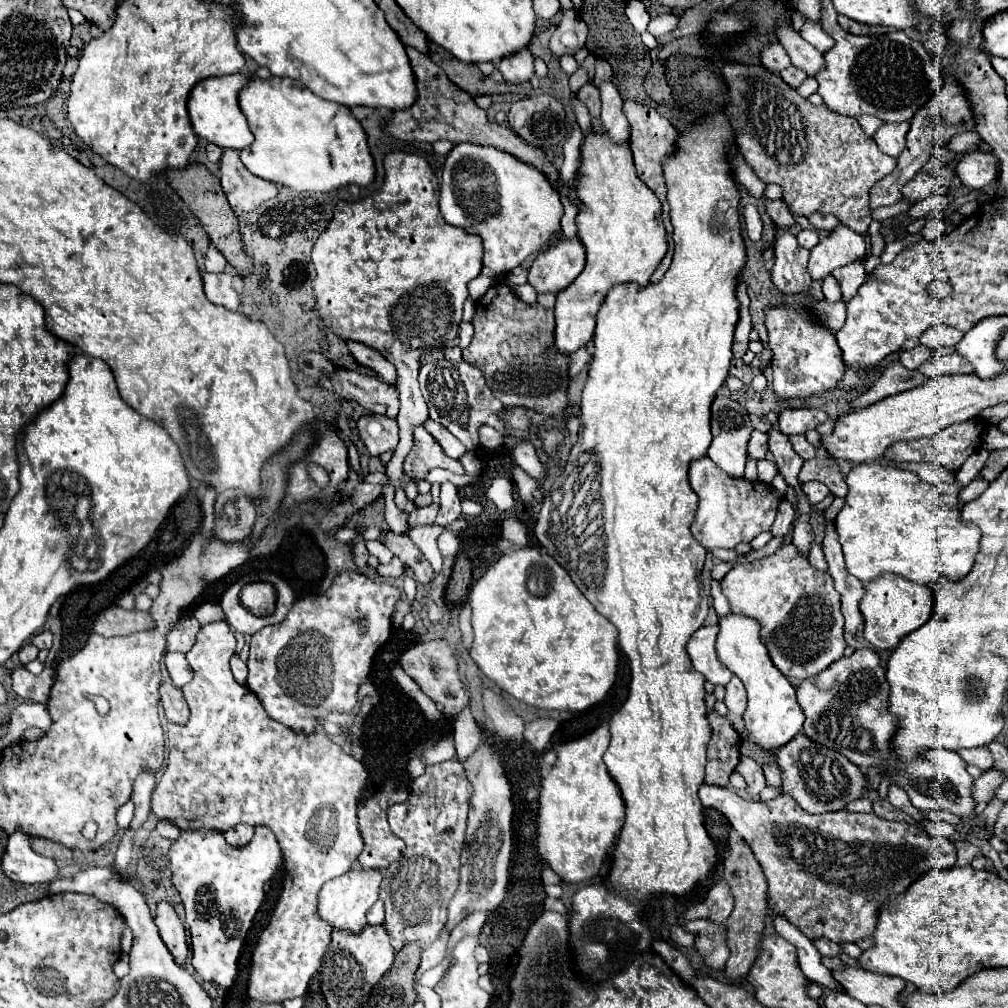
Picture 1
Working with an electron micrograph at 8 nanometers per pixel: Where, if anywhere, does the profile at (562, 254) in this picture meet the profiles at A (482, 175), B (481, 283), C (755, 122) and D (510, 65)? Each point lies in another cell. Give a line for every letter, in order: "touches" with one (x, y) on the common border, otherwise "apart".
A: touches (545, 249)
B: apart
C: apart
D: apart

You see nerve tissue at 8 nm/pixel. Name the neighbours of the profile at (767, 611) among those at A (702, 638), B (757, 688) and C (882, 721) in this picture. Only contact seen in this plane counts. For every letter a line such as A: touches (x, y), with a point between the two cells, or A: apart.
A: apart
B: touches (764, 644)
C: touches (820, 672)

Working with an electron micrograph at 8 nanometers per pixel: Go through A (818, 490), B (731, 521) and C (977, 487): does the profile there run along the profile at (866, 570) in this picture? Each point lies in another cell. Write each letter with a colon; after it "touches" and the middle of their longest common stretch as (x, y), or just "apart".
A: apart
B: apart
C: touches (958, 494)

